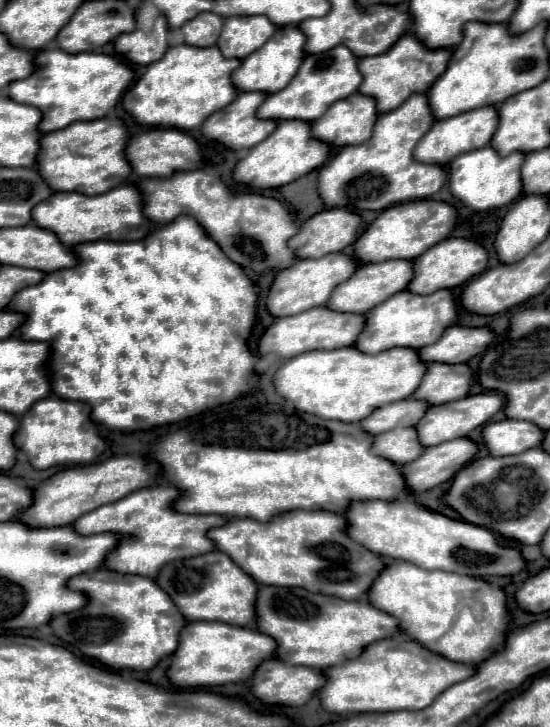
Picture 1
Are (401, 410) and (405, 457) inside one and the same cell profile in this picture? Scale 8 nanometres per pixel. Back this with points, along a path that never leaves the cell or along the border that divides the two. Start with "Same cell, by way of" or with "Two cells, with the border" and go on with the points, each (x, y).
Two cells, with the border (375, 436), (384, 434), (386, 431), (391, 431), (392, 429), (396, 429), (396, 427), (416, 426)

